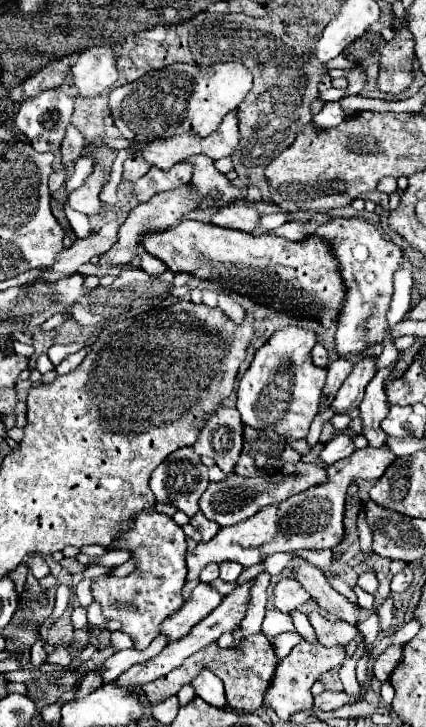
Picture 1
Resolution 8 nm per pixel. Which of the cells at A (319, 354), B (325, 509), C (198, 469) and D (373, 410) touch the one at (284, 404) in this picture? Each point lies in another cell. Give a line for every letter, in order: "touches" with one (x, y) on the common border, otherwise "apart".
A: touches (312, 361)
B: apart
C: apart
D: apart

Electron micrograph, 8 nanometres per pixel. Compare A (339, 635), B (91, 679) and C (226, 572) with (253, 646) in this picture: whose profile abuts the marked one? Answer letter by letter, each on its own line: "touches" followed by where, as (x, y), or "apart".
A: apart
B: apart
C: apart

